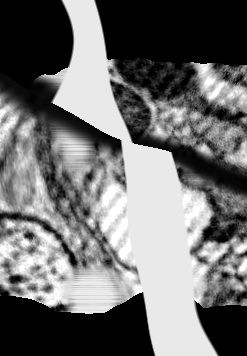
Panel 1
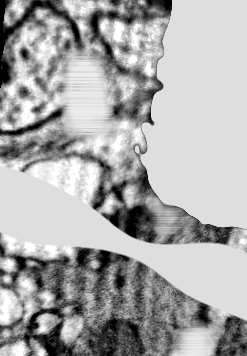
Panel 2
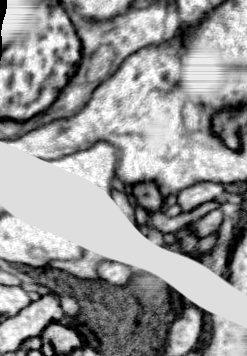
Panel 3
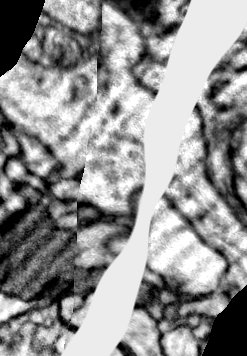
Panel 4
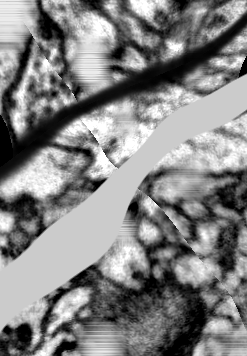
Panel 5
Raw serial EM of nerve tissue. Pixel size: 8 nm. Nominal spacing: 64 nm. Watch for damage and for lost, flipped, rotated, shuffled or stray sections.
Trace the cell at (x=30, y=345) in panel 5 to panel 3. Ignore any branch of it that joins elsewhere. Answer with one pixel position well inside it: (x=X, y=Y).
(x=6, y=299)

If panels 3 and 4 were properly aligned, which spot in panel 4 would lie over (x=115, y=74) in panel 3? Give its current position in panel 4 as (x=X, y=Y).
(x=197, y=135)

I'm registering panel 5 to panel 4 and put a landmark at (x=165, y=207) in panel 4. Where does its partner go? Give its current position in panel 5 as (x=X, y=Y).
(x=78, y=154)

